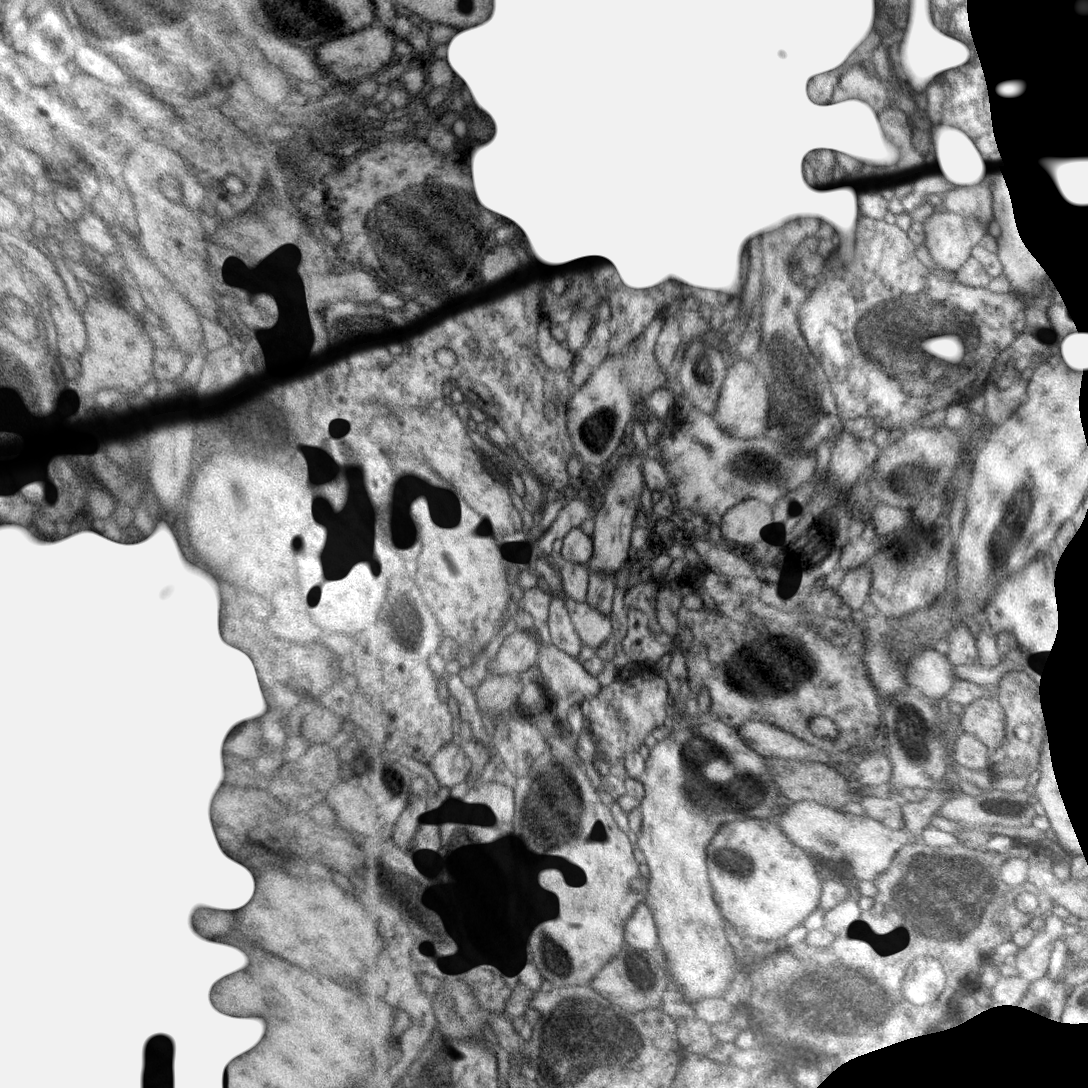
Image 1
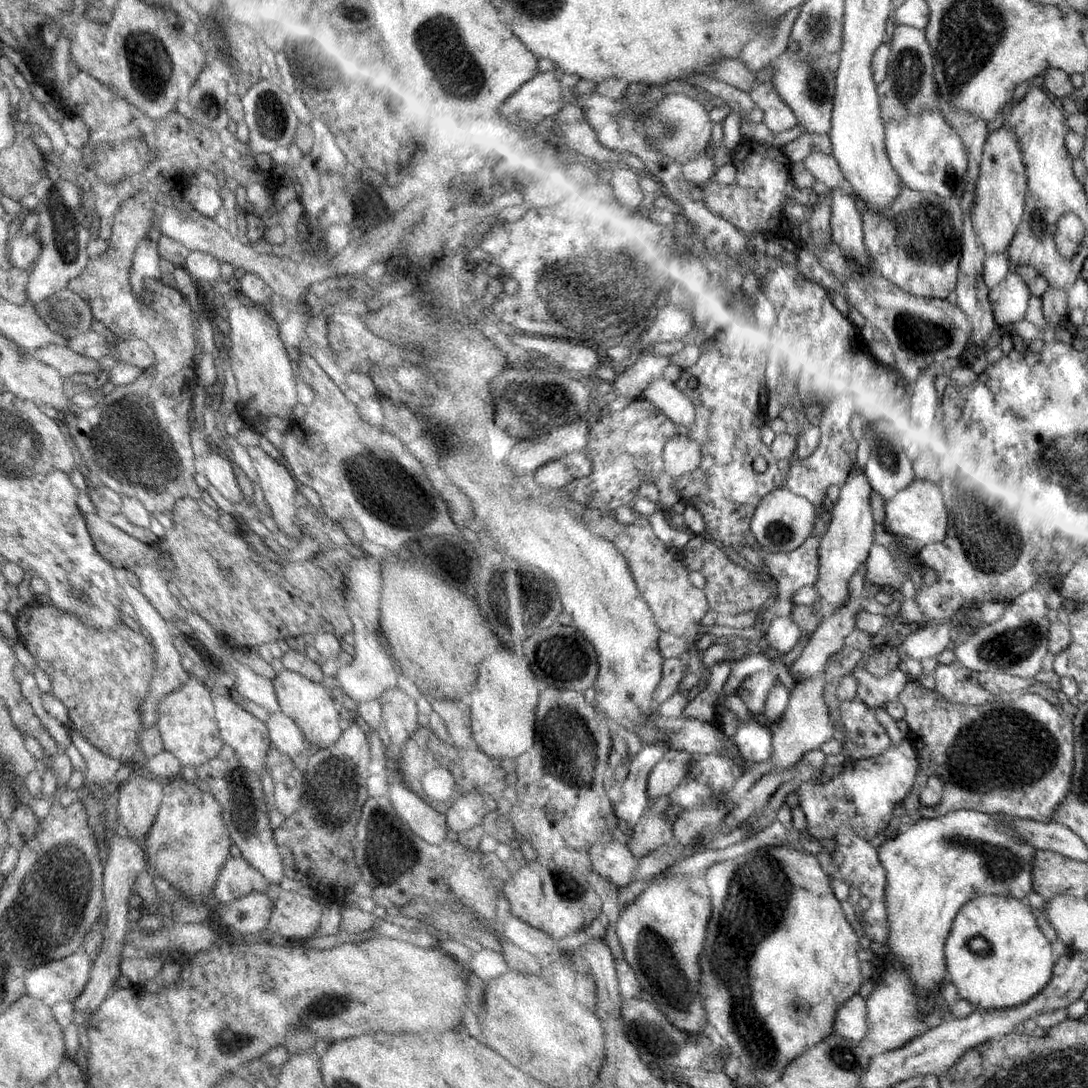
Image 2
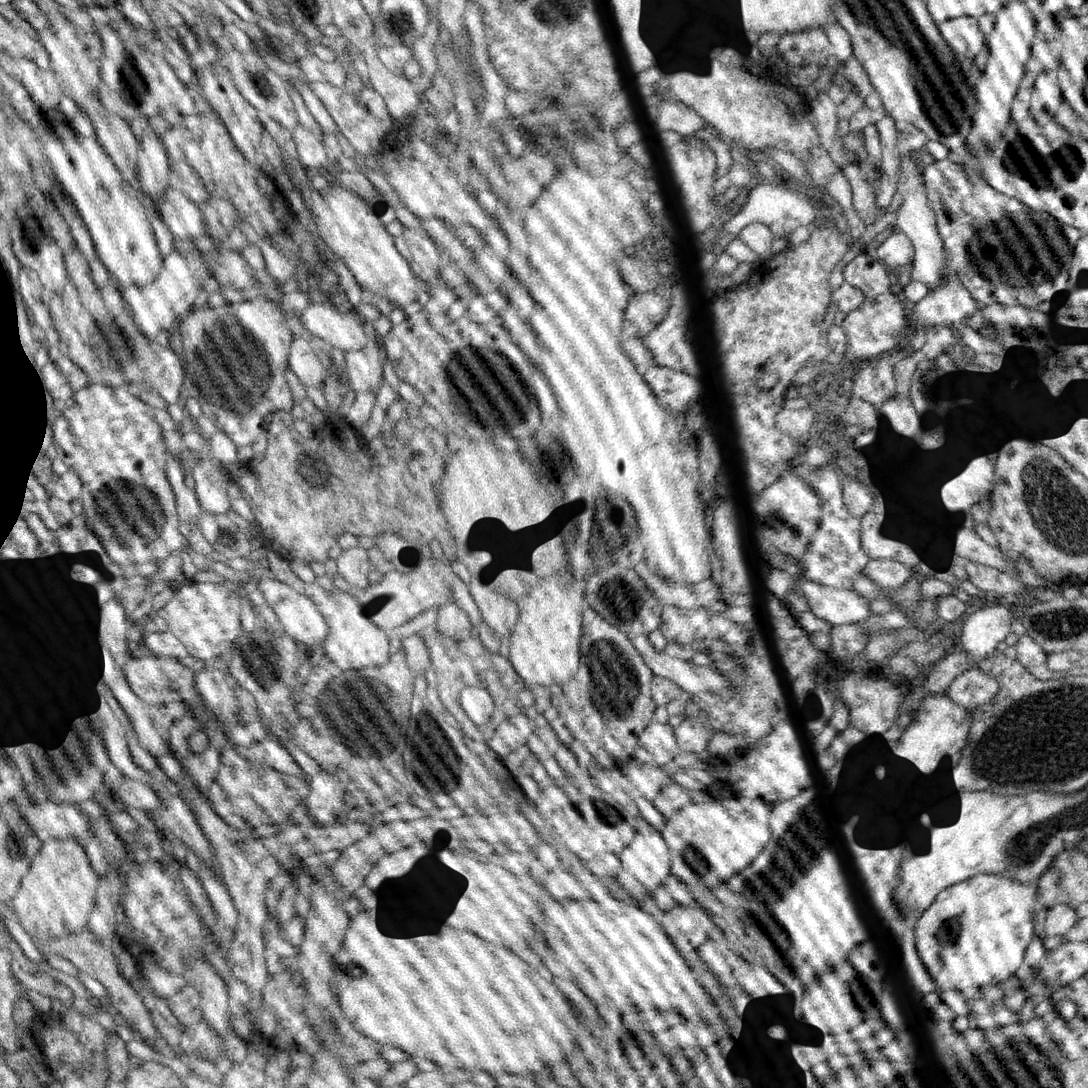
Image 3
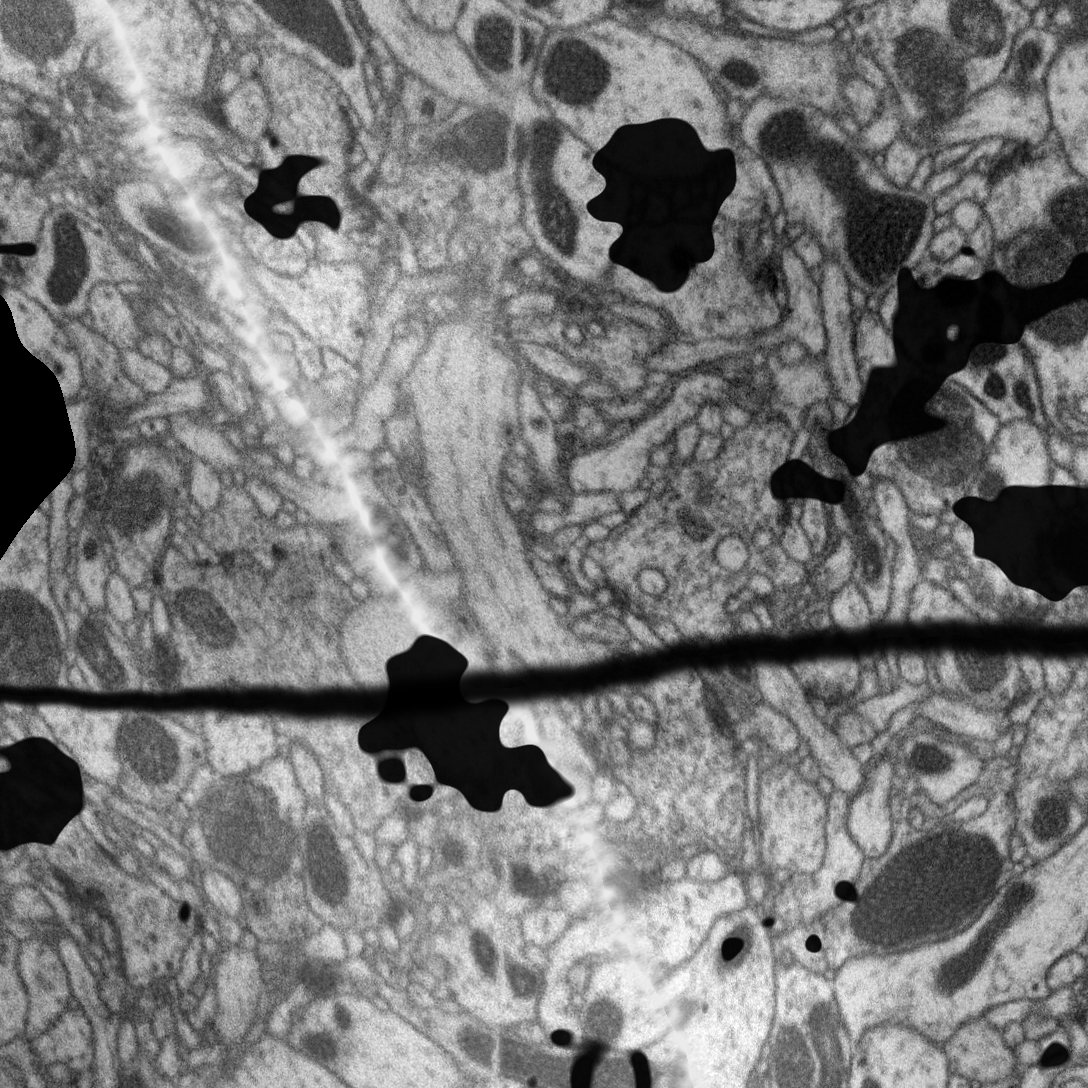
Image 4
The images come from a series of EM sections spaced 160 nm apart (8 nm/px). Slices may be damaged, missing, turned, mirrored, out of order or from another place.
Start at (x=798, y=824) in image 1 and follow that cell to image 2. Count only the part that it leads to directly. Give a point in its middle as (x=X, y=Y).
(x=1080, y=924)

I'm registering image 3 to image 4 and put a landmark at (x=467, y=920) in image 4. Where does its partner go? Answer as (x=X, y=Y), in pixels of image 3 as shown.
(x=555, y=784)

